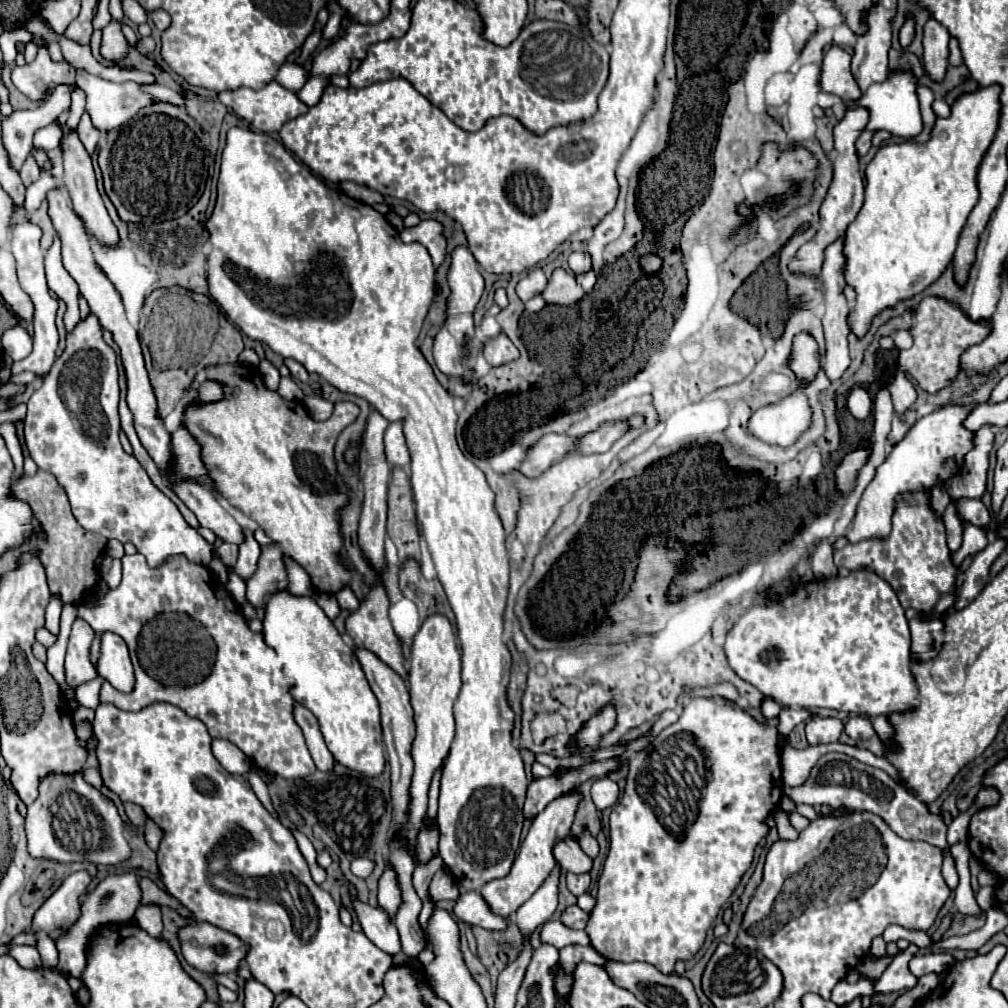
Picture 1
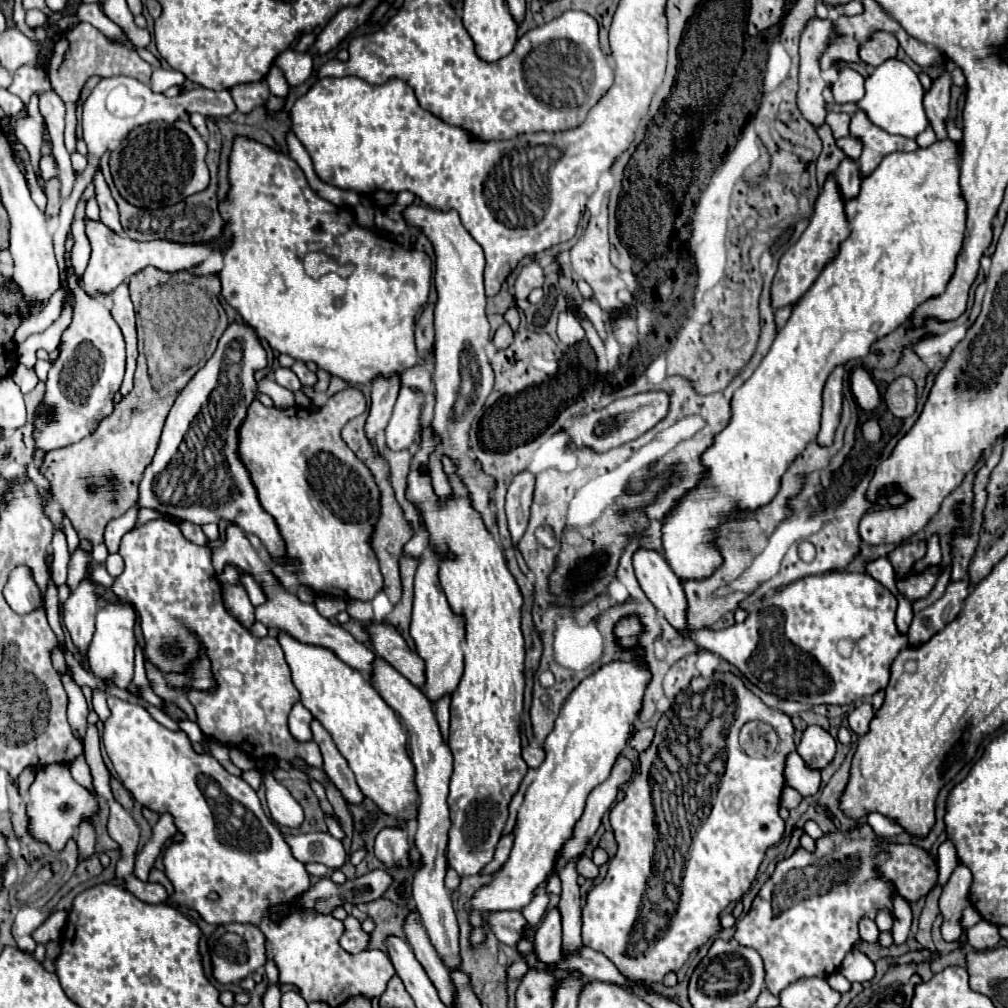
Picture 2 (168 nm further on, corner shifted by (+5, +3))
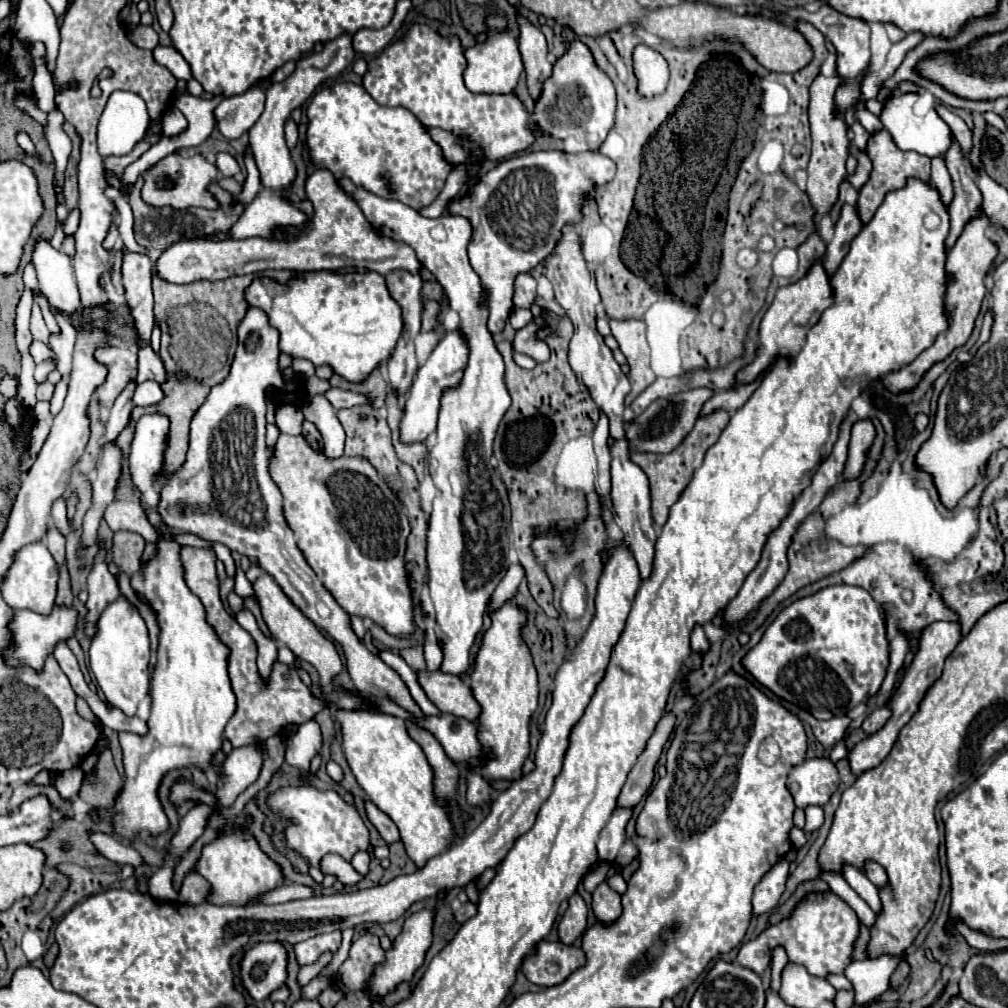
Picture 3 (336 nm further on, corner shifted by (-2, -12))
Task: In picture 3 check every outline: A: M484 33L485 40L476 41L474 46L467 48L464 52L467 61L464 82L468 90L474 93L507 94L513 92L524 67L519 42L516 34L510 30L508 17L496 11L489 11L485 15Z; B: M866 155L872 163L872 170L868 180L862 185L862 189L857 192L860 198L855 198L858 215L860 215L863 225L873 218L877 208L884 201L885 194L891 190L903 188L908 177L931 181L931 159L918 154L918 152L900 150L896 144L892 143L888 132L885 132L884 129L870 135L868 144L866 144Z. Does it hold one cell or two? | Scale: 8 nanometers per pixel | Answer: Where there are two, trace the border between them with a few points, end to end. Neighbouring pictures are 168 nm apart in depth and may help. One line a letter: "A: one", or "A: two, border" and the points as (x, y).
A: one
B: one

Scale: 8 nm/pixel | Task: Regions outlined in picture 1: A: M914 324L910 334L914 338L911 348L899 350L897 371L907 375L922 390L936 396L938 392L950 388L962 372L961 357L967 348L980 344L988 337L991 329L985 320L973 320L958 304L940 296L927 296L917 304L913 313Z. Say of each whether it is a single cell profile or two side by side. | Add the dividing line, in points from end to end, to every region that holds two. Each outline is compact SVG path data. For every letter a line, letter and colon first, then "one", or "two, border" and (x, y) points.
A: one

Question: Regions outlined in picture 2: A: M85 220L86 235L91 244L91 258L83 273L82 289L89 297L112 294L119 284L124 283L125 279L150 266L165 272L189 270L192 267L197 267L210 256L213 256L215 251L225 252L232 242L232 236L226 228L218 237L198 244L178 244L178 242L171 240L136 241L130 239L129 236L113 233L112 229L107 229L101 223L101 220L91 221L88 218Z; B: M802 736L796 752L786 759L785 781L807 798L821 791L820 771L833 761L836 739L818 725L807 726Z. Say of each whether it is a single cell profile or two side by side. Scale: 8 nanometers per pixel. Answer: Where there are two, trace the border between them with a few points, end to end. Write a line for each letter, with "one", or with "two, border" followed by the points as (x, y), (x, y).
A: one
B: two, border (795, 752), (808, 766), (819, 771)

